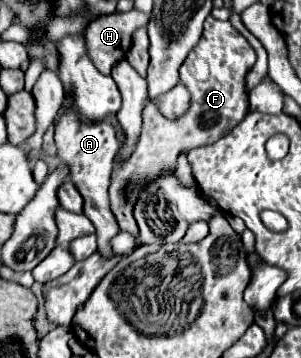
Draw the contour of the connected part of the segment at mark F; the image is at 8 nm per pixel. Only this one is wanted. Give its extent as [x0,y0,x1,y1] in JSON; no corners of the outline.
[110,16,256,236]

